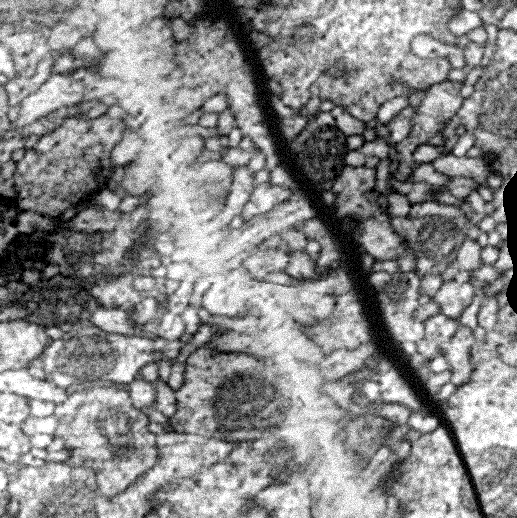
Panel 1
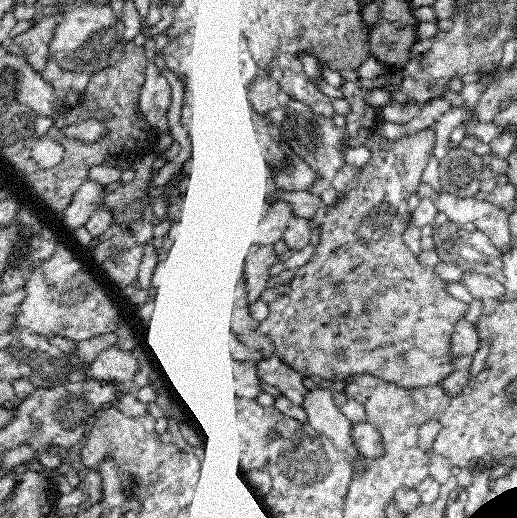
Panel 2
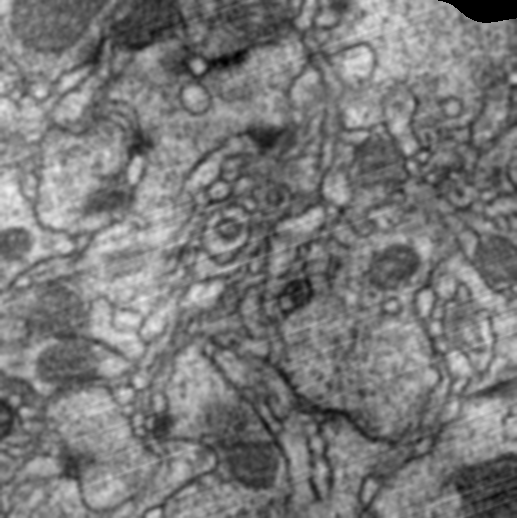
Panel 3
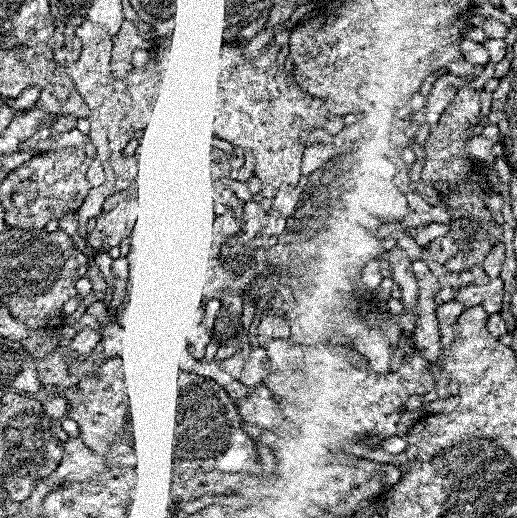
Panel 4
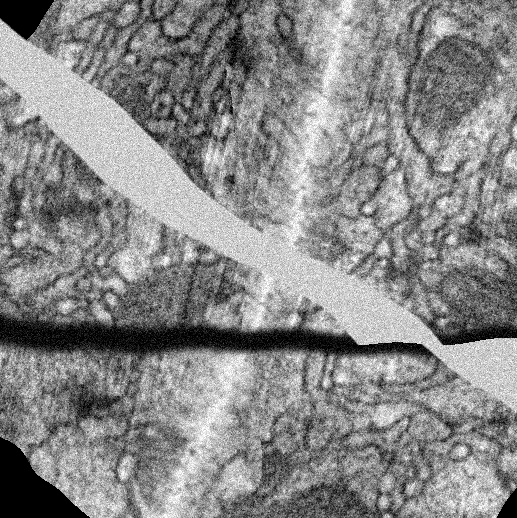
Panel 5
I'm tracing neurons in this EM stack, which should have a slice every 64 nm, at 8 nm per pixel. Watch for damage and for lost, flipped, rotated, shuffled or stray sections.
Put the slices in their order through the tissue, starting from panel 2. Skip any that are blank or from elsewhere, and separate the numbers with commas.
2, 3, 1, 5, 4

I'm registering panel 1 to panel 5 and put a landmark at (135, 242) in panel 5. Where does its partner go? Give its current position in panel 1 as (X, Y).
(358, 199)

